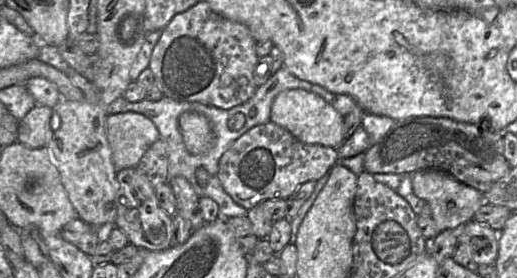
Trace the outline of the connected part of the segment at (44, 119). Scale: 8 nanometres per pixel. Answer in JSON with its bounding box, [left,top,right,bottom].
[17,104,52,149]

